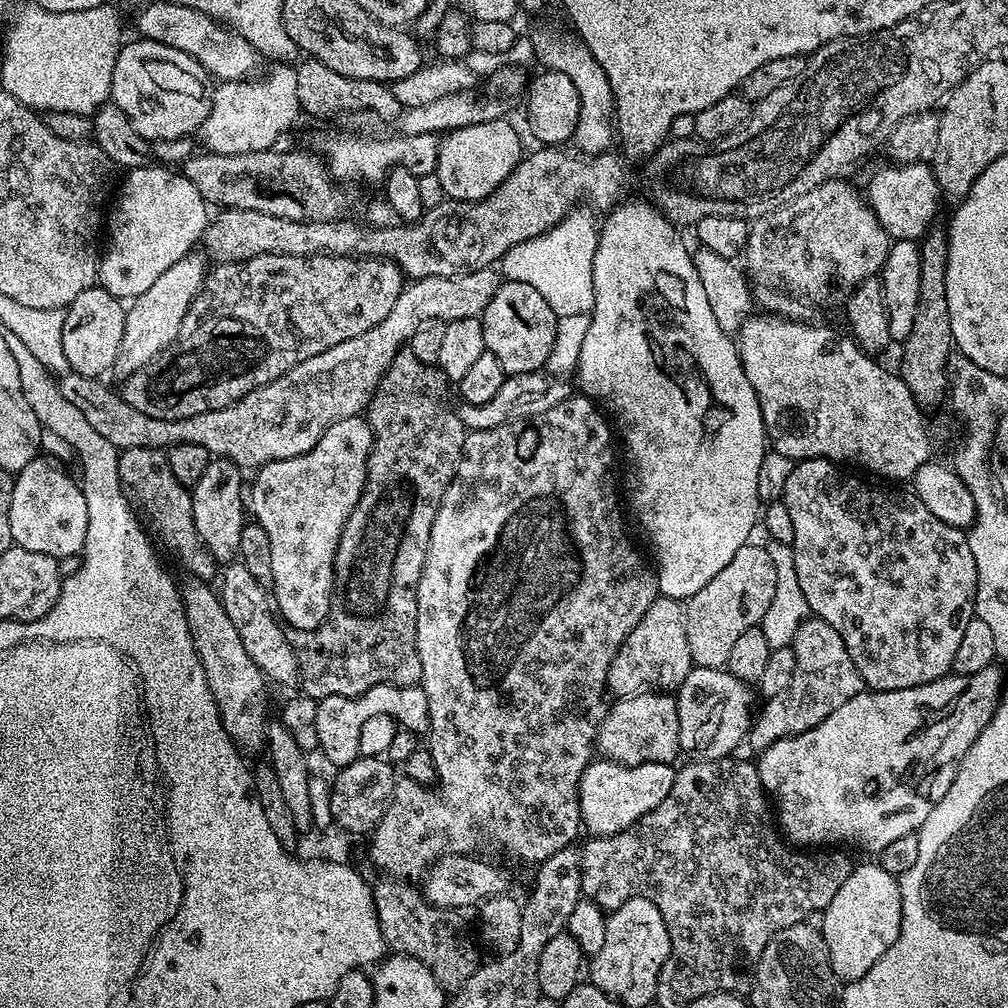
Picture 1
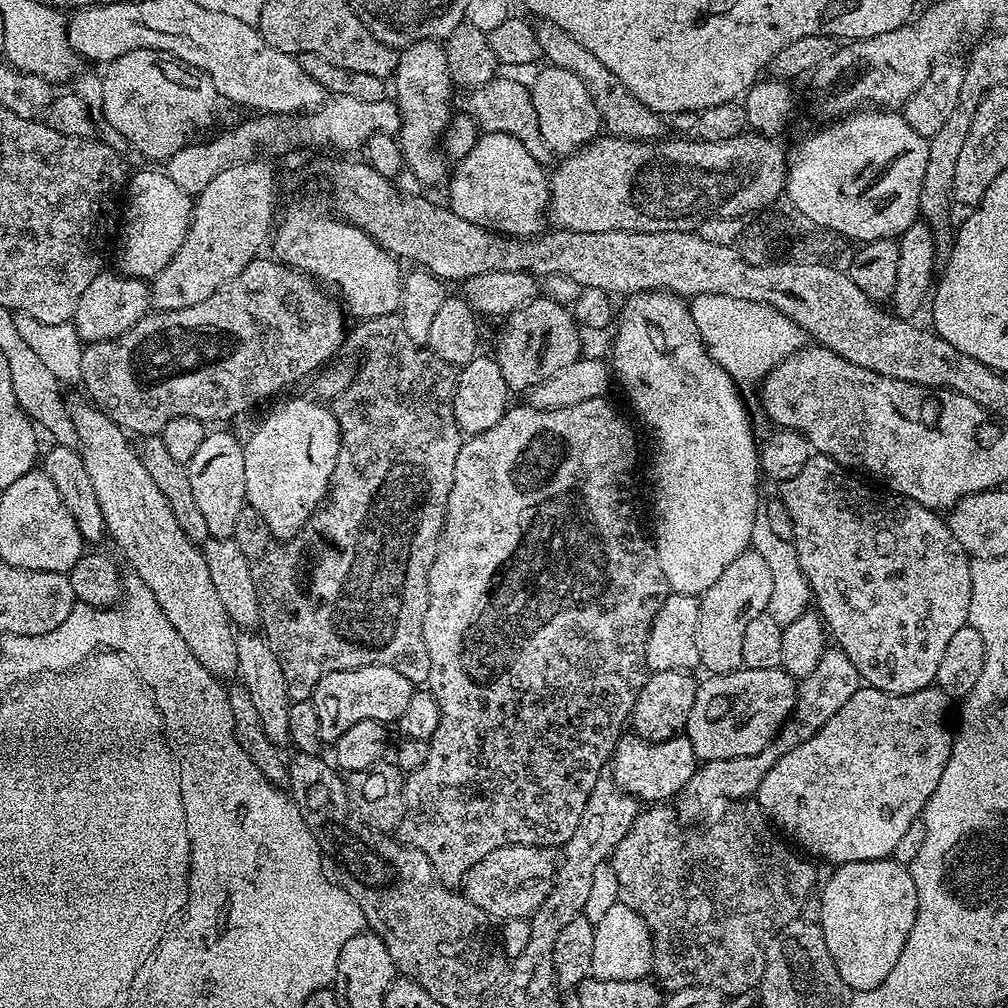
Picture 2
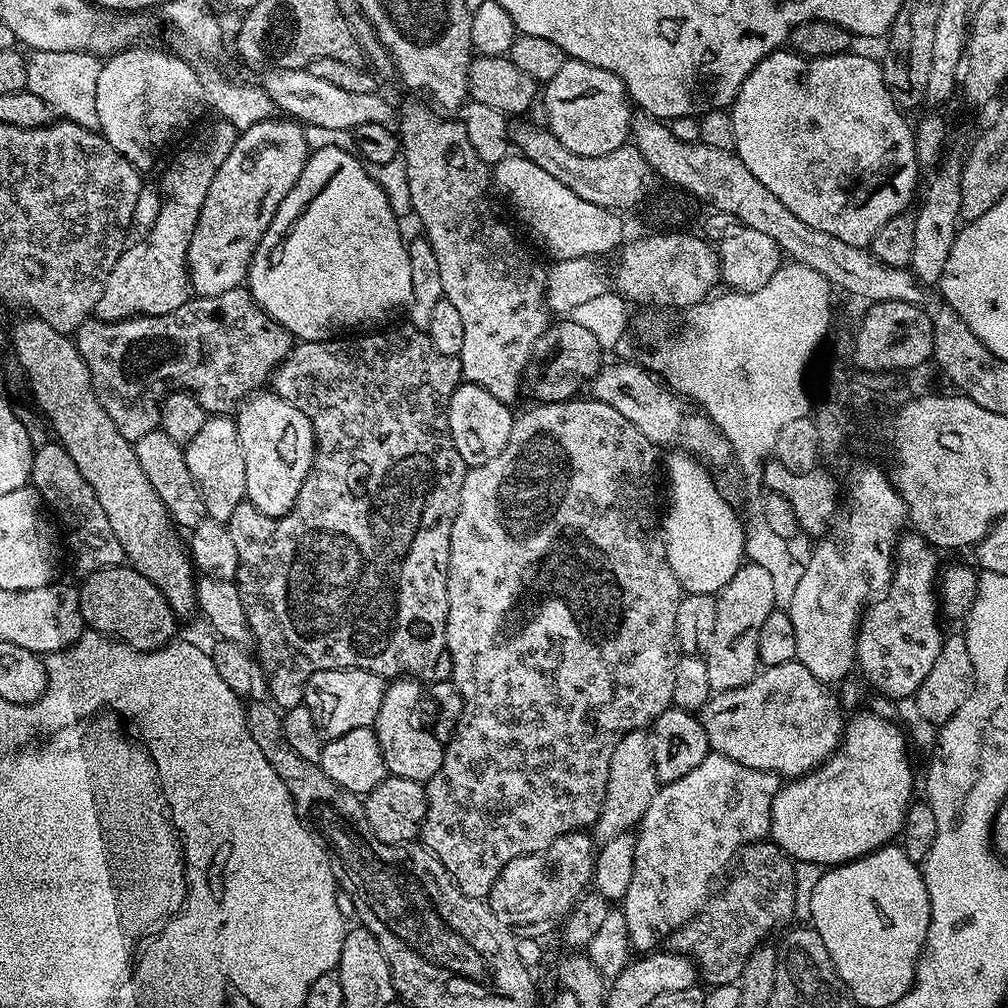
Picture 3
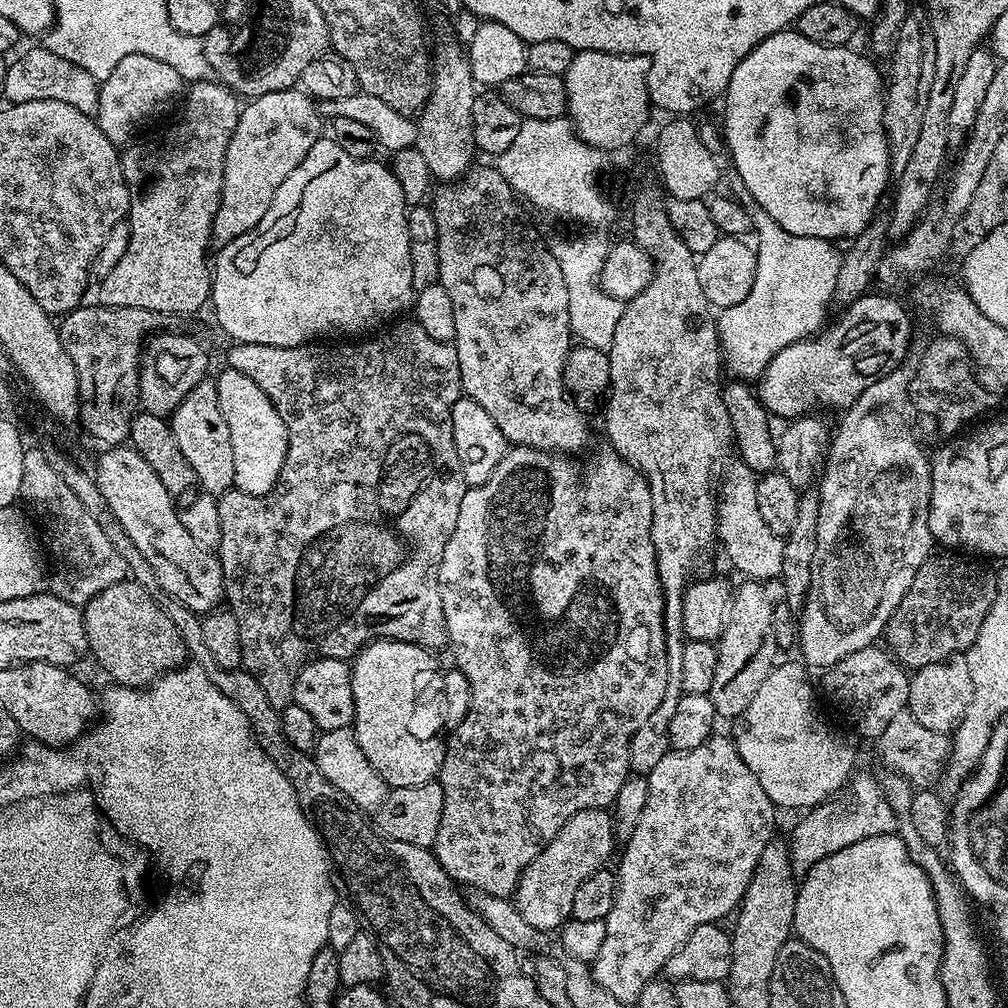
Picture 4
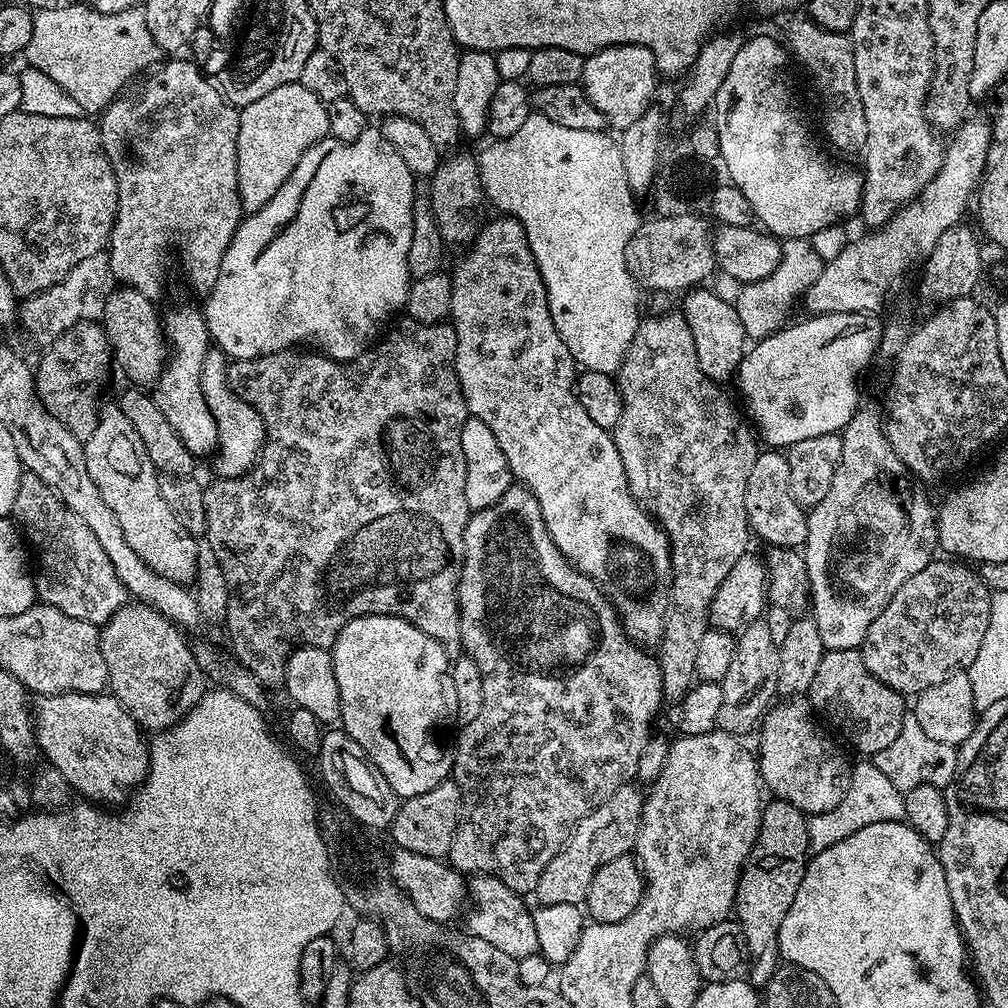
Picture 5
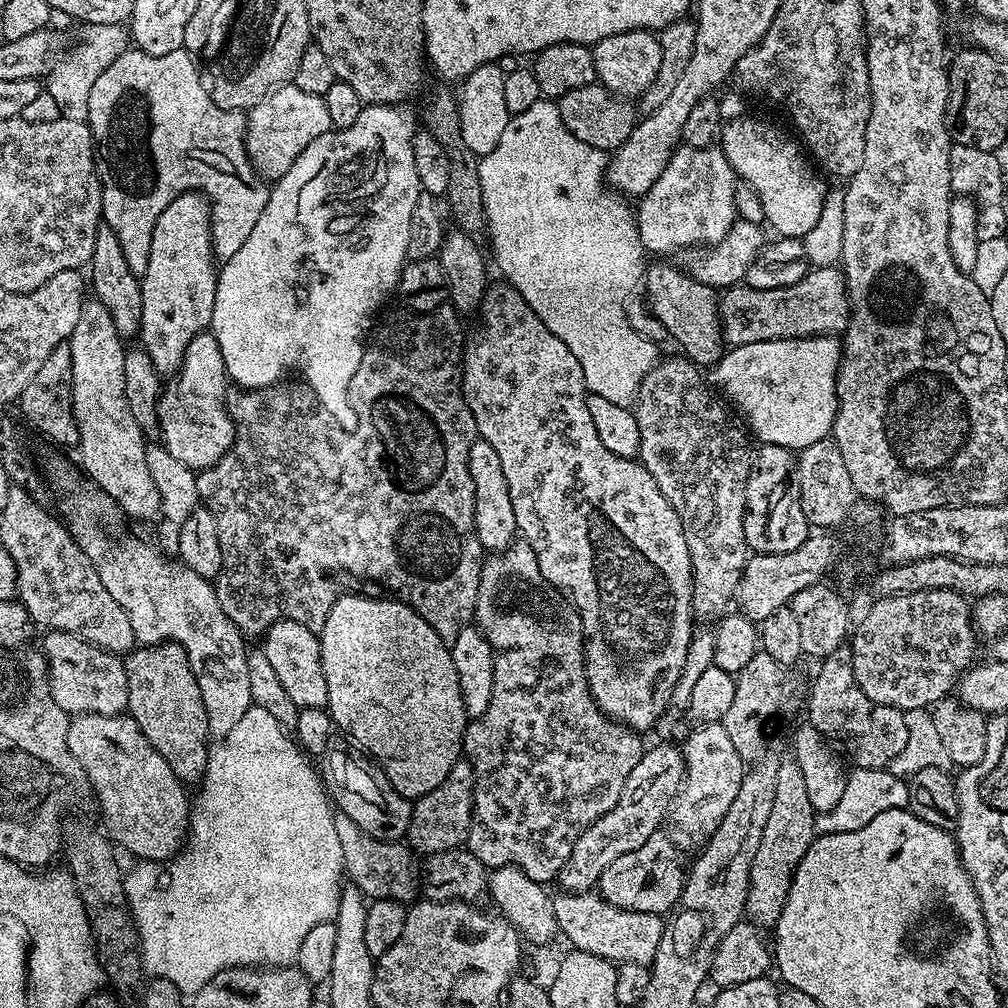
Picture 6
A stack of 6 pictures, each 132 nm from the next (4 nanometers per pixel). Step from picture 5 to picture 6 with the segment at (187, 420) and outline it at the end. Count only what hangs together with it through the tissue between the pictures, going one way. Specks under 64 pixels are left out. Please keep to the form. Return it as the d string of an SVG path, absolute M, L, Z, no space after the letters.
M199 192L178 194L178 198L174 198L174 202L170 202L162 214L158 214L158 222L154 222L154 234L150 238L150 262L146 262L146 274L139 277L142 318L138 340L144 352L150 354L150 362L154 362L160 377L175 377L184 361L184 351L190 338L211 325L217 275L218 264L212 254L212 206L208 203L208 197Z

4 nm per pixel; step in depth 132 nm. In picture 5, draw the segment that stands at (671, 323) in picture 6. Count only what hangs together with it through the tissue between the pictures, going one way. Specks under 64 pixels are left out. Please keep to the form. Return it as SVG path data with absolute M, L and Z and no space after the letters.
M697 286L684 298L682 311L690 326L690 334L694 334L694 348L698 350L702 374L717 382L725 382L731 376L733 379L740 371L740 363L750 340L742 326L742 318L738 318L735 303L731 299L723 300L718 293L711 292L708 286Z

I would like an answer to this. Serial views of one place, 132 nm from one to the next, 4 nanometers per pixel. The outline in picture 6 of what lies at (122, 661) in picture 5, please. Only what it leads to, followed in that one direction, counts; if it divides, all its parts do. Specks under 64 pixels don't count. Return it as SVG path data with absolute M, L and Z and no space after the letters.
M171 642L137 646L123 657L123 662L128 687L127 715L146 734L150 746L166 758L166 766L174 770L181 782L191 786L203 781L210 751L208 715L184 647Z

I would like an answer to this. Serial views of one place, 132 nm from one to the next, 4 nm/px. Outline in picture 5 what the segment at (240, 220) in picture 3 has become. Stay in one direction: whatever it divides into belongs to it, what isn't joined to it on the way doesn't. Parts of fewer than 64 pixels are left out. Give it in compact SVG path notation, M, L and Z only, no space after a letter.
M299 82L270 90L270 94L258 98L258 102L250 102L239 109L239 114L236 143L238 194L241 209L251 214L262 210L262 206L282 190L282 182L294 174L294 166L298 166L302 154L328 136L330 118L328 105Z

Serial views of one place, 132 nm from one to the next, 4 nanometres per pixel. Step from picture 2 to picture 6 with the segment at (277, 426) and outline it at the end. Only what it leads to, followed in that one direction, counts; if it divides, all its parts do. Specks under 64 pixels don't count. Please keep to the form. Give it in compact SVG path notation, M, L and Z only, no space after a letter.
M210 330L199 332L184 351L184 361L180 371L176 373L172 384L163 389L160 397L160 435L159 443L172 455L182 462L182 466L190 466L193 470L209 468L218 462L230 450L236 437L236 422L228 413L225 397L230 391L228 371L222 362L222 350L218 350L218 338Z

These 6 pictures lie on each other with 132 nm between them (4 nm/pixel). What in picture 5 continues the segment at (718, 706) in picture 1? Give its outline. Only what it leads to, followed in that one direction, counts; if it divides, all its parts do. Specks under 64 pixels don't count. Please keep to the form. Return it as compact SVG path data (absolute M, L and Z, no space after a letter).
M788 698L783 702L785 704L777 703L765 712L758 728L758 763L763 787L769 793L772 791L773 797L798 806L805 814L834 810L834 806L846 798L853 765L848 764L845 749L839 743L836 745L830 737L820 733L821 725L807 699Z

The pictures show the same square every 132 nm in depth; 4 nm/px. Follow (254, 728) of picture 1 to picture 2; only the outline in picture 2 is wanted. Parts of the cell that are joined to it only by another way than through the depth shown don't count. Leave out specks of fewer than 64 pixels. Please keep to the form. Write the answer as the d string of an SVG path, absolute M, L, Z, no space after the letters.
M72 404L68 413L76 427L78 451L82 462L86 462L86 474L90 474L90 482L94 482L94 494L98 494L98 506L102 506L102 518L107 533L112 536L122 555L128 559L131 571L154 594L158 606L162 606L162 614L170 618L170 626L182 634L182 642L190 646L190 654L202 662L202 666L212 676L230 678L236 676L238 666L238 646L236 645L237 629L232 619L226 614L226 606L218 598L218 590L214 590L214 581L210 578L210 566L206 566L206 558L201 545L195 544L182 530L178 518L174 518L174 510L170 510L170 502L158 490L154 478L146 474L146 466L138 458L135 447L123 428L100 411L95 404Z

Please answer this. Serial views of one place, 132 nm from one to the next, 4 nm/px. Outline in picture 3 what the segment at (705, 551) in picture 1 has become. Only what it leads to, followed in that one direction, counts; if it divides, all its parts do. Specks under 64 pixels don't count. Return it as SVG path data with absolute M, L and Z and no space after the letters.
M680 454L677 460L668 464L668 512L662 516L662 531L664 533L664 545L666 546L666 558L670 562L670 570L674 570L674 578L678 578L681 589L685 593L706 594L707 596L718 594L734 578L740 565L745 563L744 533L745 521L732 509L732 504L716 489L712 476L707 472L699 459L688 454Z

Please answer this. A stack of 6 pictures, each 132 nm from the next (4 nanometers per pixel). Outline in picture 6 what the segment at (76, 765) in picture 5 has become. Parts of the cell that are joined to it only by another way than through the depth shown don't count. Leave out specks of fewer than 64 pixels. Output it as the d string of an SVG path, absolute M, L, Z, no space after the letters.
M97 712L73 715L68 726L68 745L70 754L78 758L86 774L95 803L100 803L100 812L104 815L103 831L117 849L125 848L130 855L136 856L132 858L137 861L171 860L181 851L188 831L190 796L184 793L185 785L174 774L174 770L166 766L166 758L162 758L162 754L150 746L146 734L142 734L131 716L106 716Z

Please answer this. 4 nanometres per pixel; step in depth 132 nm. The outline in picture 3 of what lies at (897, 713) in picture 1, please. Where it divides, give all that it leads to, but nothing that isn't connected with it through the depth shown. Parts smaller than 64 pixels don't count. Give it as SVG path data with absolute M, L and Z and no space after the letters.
M864 710L861 716L847 721L840 746L829 760L814 772L781 783L770 810L770 839L796 862L821 866L849 864L859 856L869 856L897 839L908 813L912 796L912 764L908 761L908 744L898 723Z

